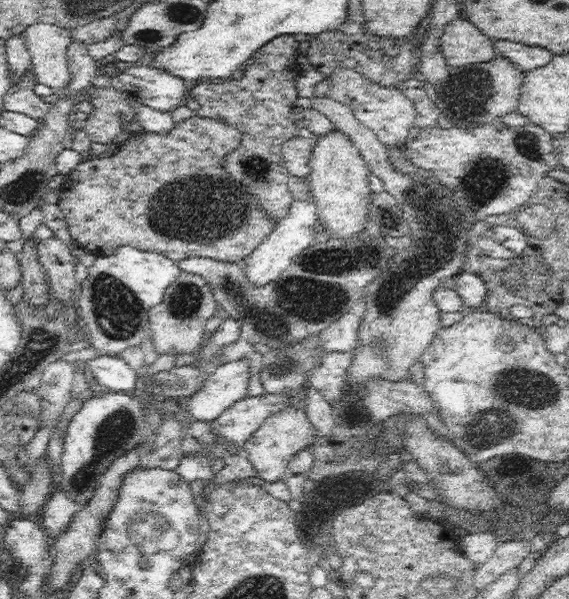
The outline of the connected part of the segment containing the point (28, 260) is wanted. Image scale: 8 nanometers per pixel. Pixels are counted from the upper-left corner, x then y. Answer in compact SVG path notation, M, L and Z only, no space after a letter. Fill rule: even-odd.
M31 237L26 240L21 253L21 280L23 286L24 301L30 305L42 307L48 305L51 298L50 285L46 281L46 276L39 263L39 254L37 254L37 245L39 242Z

